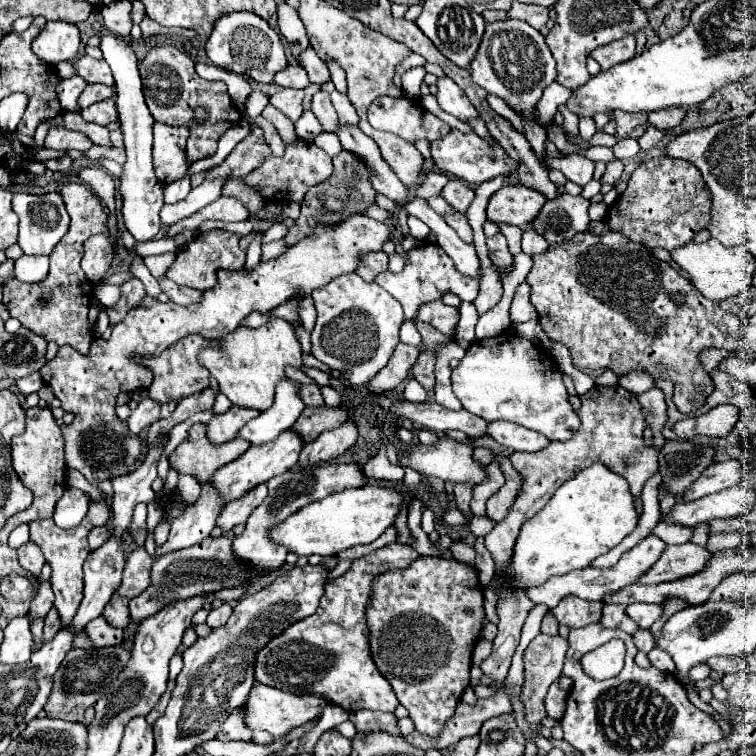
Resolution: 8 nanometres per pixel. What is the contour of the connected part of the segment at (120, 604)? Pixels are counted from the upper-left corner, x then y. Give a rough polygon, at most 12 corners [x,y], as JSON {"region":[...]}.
{"region":[[113,595],[105,619],[115,627],[127,627],[129,599]]}

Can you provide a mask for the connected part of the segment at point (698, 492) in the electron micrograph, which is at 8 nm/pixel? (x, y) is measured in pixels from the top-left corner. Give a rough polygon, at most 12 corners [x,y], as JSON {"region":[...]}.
{"region":[[713,463],[681,495],[687,503],[737,485],[743,467]]}

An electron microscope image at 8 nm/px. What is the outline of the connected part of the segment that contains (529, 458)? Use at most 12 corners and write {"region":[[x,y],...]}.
{"region":[[581,395],[569,441],[509,457],[525,483],[485,535],[499,571],[521,525],[585,467],[603,463],[633,497],[657,471],[637,395]]}

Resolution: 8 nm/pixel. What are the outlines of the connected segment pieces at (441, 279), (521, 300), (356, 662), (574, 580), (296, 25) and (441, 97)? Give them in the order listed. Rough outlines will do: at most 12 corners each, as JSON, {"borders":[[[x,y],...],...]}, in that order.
{"borders":[[[435,243],[407,251],[401,273],[375,281],[415,321],[421,303],[455,293],[479,295],[479,279],[461,275]],[[521,283],[511,305],[517,323],[537,319],[529,301],[529,285]],[[389,545],[327,583],[319,609],[267,643],[255,679],[349,713],[393,713],[371,657],[375,577],[419,553]],[[645,537],[607,569],[587,567],[527,591],[549,609],[565,595],[603,601],[633,585],[667,545]],[[287,3],[277,5],[279,31],[297,59],[309,47],[305,27],[295,9]],[[449,77],[437,79],[435,99],[461,121],[477,117],[463,89]]]}

